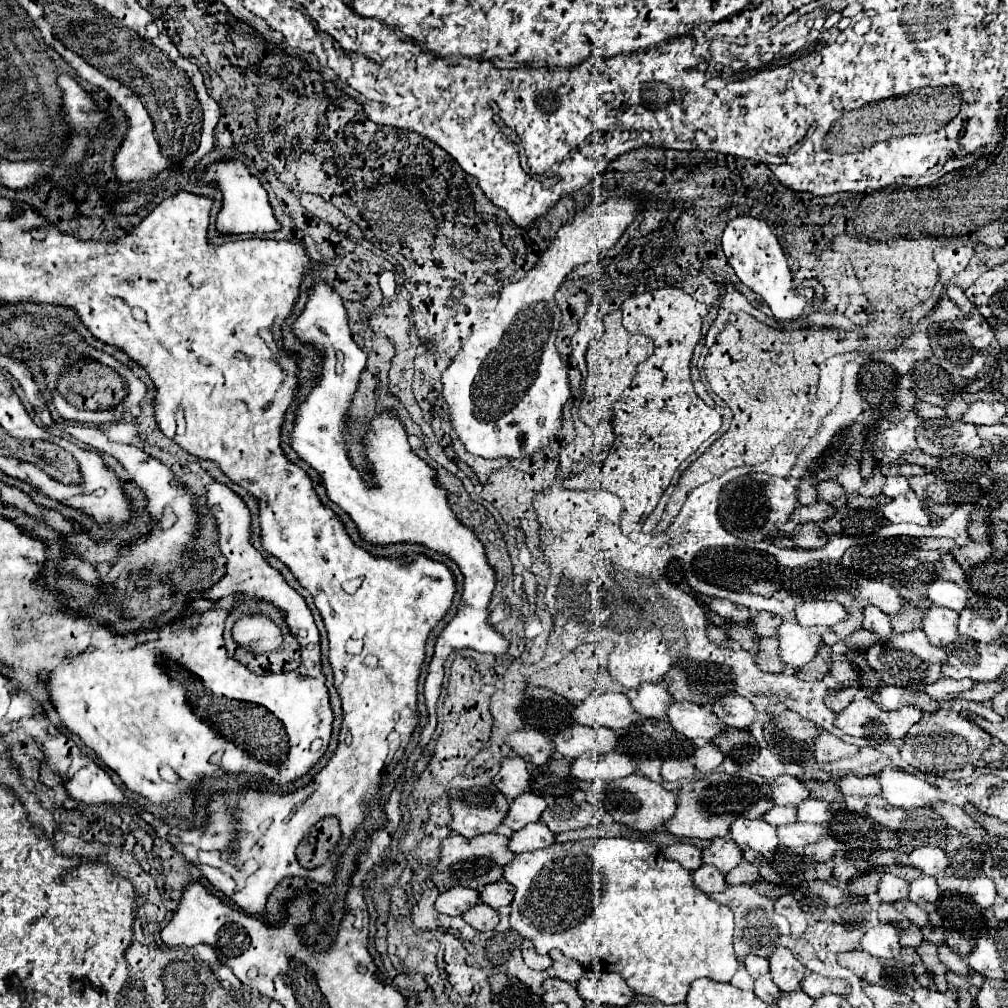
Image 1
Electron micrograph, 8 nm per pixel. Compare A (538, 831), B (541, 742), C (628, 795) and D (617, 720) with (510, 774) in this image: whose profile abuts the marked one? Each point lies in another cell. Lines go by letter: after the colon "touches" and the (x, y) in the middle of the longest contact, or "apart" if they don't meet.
A: apart
B: touches (523, 758)
C: apart
D: apart

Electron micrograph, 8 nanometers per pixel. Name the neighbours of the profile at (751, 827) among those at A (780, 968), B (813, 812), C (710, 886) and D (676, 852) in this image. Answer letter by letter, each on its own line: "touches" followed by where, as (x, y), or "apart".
A: apart
B: apart
C: apart
D: apart

